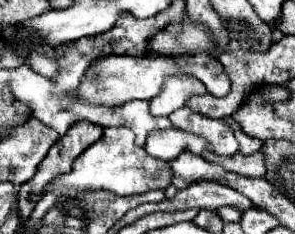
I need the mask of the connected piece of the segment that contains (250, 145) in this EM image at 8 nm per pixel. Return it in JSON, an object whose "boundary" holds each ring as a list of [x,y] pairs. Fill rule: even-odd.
{"boundary":[[[227,117],[227,121],[231,123],[231,127],[233,127],[233,131],[235,131],[235,137],[237,137],[237,141],[239,141],[239,153],[243,153],[243,155],[251,155],[253,151],[259,151],[261,149],[261,141],[259,139],[251,139],[251,137],[247,137],[239,127],[237,127],[237,123],[231,119],[231,117]]]}

